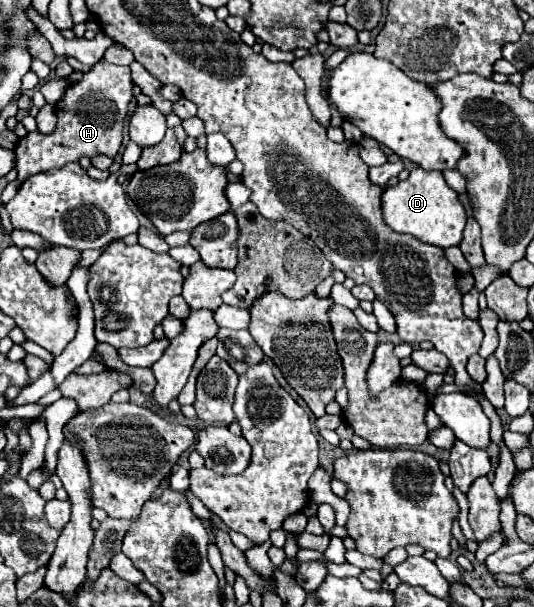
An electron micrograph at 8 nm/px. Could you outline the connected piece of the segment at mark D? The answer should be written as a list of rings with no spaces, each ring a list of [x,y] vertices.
[[[415,167],[405,181],[399,181],[395,187],[385,189],[381,203],[385,223],[393,231],[409,233],[415,239],[437,245],[441,249],[461,243],[467,215],[459,201],[459,195],[445,183],[441,171],[423,171],[421,167]]]

